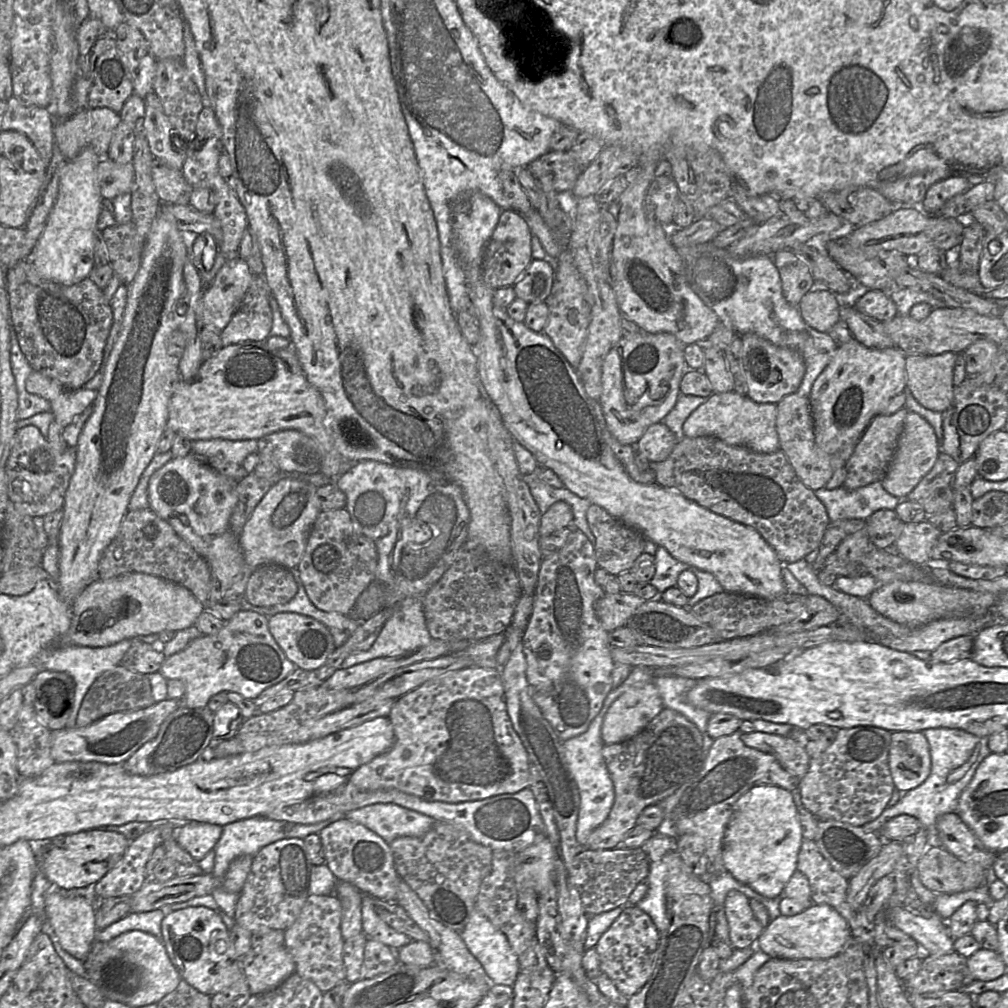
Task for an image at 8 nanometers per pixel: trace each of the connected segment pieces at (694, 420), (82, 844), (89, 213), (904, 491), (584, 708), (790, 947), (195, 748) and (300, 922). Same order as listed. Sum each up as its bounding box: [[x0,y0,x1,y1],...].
[[683,391,780,453],[38,828,130,889],[23,148,108,286],[880,411,940,500],[522,526,614,741],[755,904,851,959],[123,706,214,776],[284,894,345,993]]

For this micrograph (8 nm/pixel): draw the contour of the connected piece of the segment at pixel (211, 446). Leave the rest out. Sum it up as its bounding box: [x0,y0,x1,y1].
[192,439,257,465]

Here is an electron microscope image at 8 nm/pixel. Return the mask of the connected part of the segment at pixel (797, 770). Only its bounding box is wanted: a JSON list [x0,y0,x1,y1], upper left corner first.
[741,731,810,780]

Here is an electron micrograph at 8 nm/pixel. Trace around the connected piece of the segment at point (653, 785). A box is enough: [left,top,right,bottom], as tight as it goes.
[585,707,704,850]

